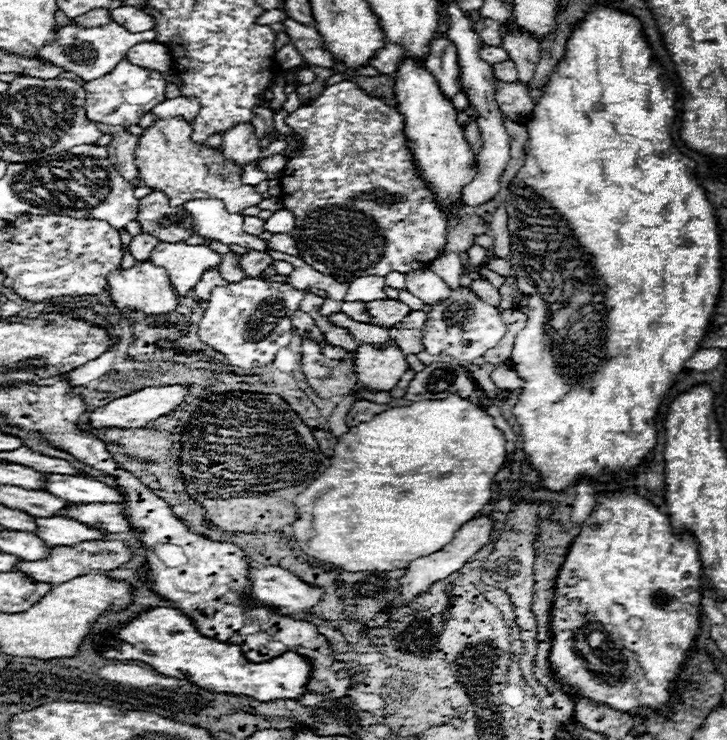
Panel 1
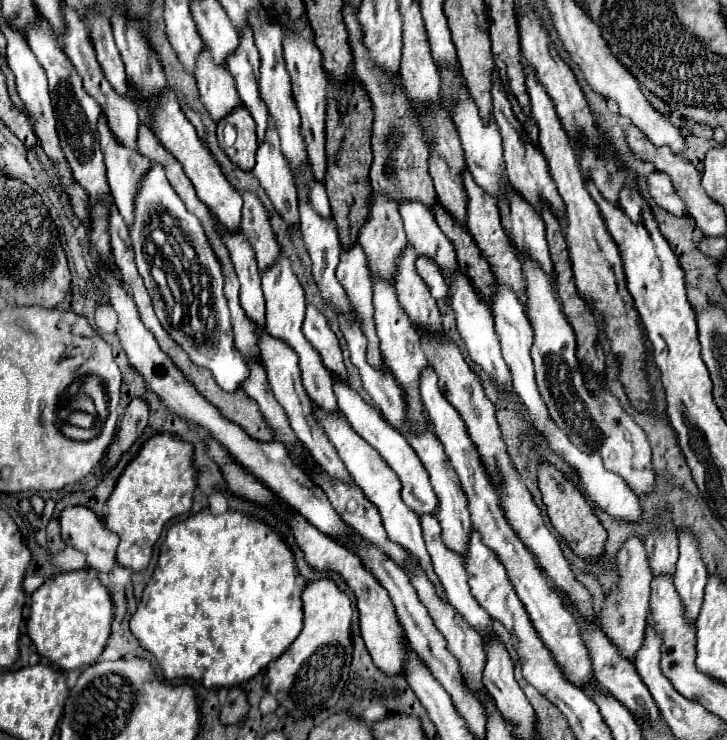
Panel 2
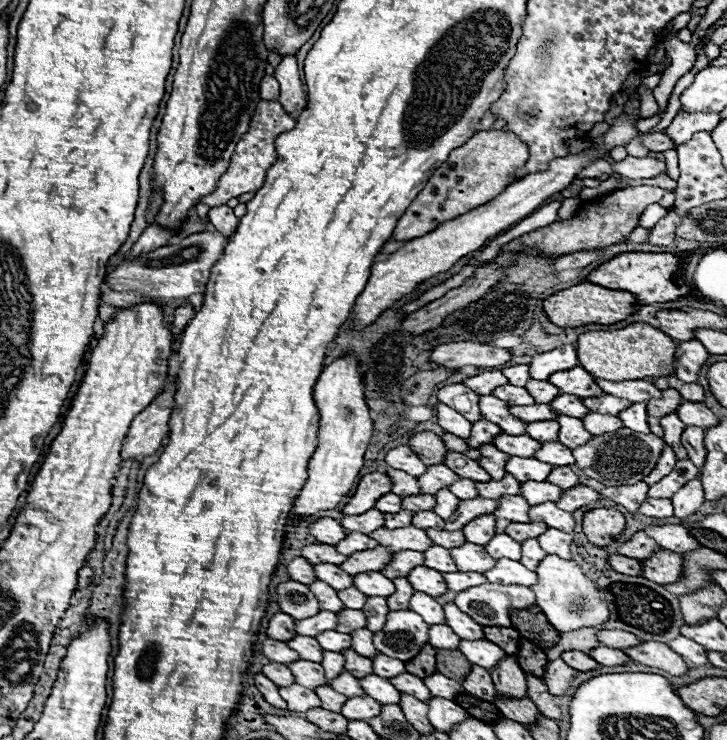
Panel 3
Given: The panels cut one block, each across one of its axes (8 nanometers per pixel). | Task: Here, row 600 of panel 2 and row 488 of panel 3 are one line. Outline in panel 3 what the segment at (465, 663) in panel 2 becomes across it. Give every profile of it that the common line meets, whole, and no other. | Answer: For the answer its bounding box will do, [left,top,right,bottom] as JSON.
[418,464,458,496]

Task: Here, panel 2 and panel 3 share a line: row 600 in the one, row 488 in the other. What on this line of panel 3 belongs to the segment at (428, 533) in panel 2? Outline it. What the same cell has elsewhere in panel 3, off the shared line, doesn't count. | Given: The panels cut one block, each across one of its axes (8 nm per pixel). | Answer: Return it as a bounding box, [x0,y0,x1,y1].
[450,478,478,500]

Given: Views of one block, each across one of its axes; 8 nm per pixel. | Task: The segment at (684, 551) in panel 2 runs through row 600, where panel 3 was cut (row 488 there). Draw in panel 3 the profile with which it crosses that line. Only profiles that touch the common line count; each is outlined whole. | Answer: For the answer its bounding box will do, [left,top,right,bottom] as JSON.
[672,478,704,518]

